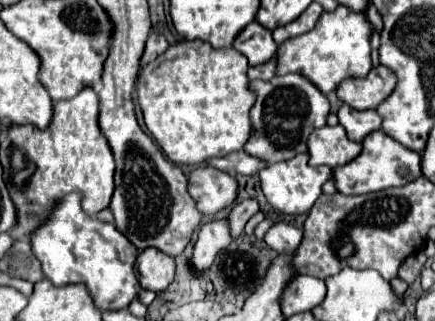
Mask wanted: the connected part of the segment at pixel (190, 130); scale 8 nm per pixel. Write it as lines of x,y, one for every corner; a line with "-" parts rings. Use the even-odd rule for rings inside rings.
179,41
143,67
137,81
137,99
143,109
145,125
173,163
203,165
213,157
223,157
245,147
251,137
249,111
257,97
249,87
247,67
247,59
233,47
211,49
205,41

